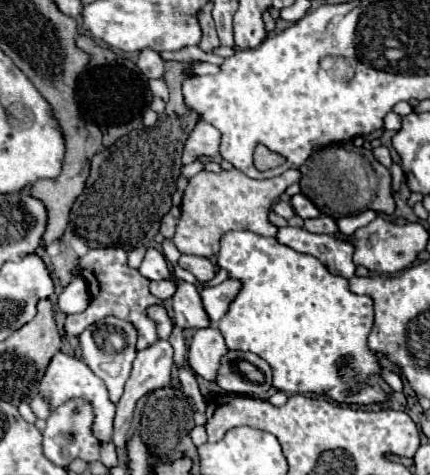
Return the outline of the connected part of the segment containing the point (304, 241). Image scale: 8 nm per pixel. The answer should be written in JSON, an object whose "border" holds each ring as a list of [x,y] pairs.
{"border":[[[292,226],[280,228],[276,234],[276,240],[298,252],[316,256],[324,266],[328,266],[330,270],[334,270],[344,278],[354,276],[354,270],[356,270],[352,262],[354,244],[350,242],[336,240],[334,236],[328,236],[328,234],[312,234],[312,232],[306,232],[304,228],[292,228]]]}

